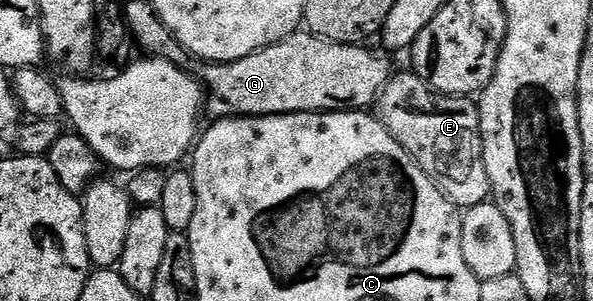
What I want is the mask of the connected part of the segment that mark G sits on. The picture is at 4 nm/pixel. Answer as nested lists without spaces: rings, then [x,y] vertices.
[[[296,30],[286,40],[277,42],[273,46],[263,48],[259,52],[249,54],[240,60],[234,60],[228,64],[213,64],[210,62],[204,63],[203,76],[201,75],[202,83],[205,85],[205,112],[211,118],[226,118],[228,116],[280,116],[281,114],[289,114],[290,112],[361,112],[371,107],[378,101],[379,95],[383,92],[383,87],[393,75],[393,67],[386,60],[388,57],[382,51],[370,52],[370,47],[360,46],[357,44],[338,44],[332,40],[323,40],[319,36],[313,35],[306,30]]]

